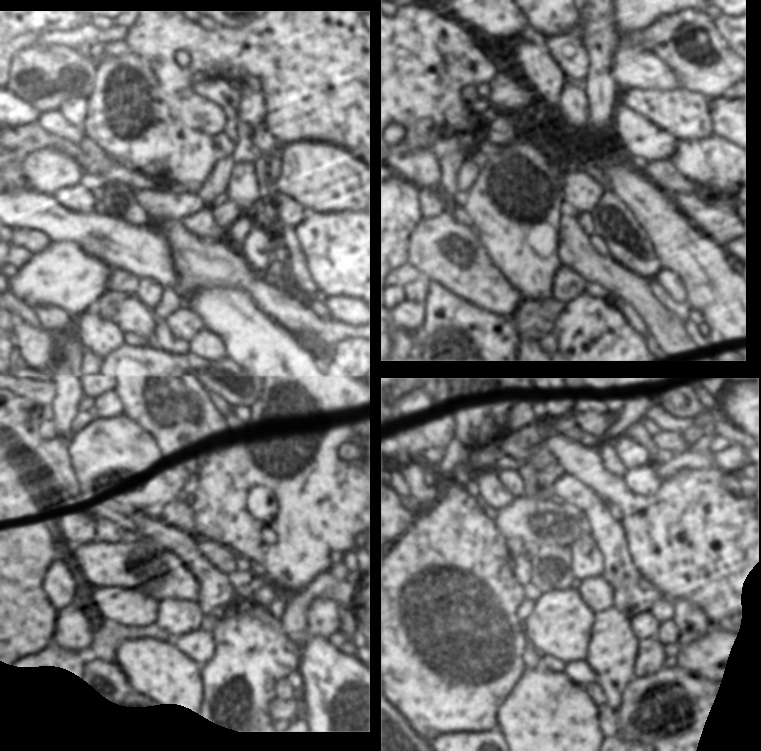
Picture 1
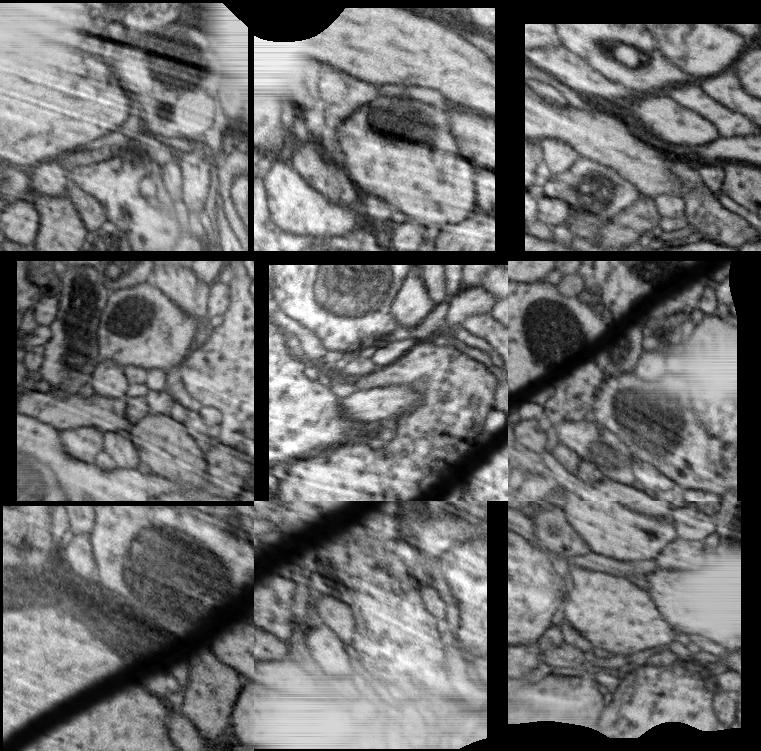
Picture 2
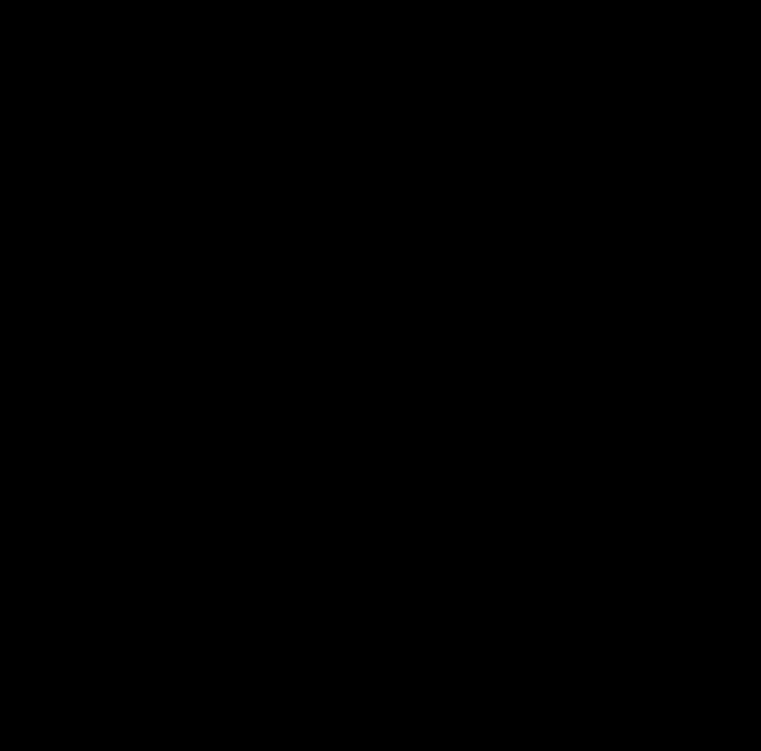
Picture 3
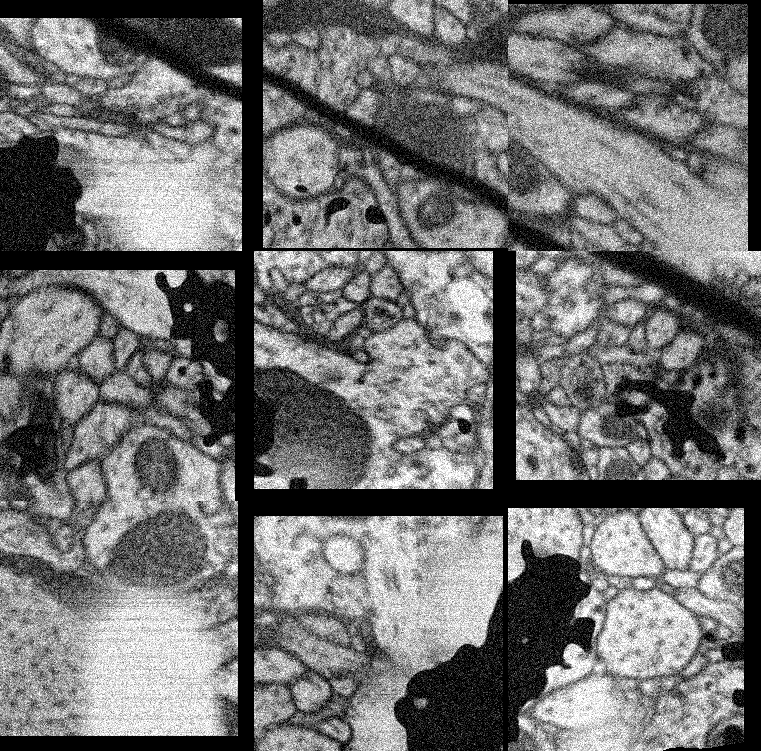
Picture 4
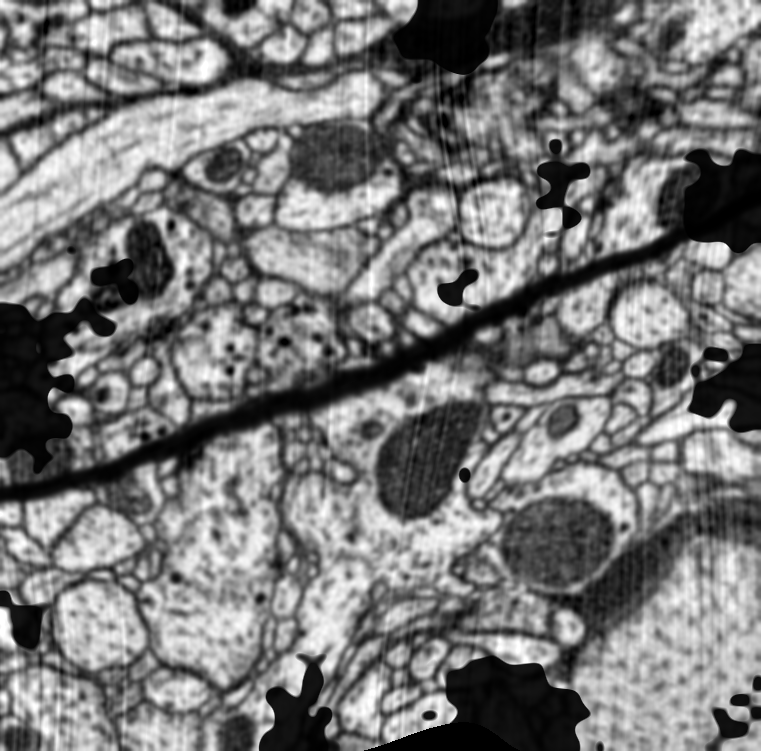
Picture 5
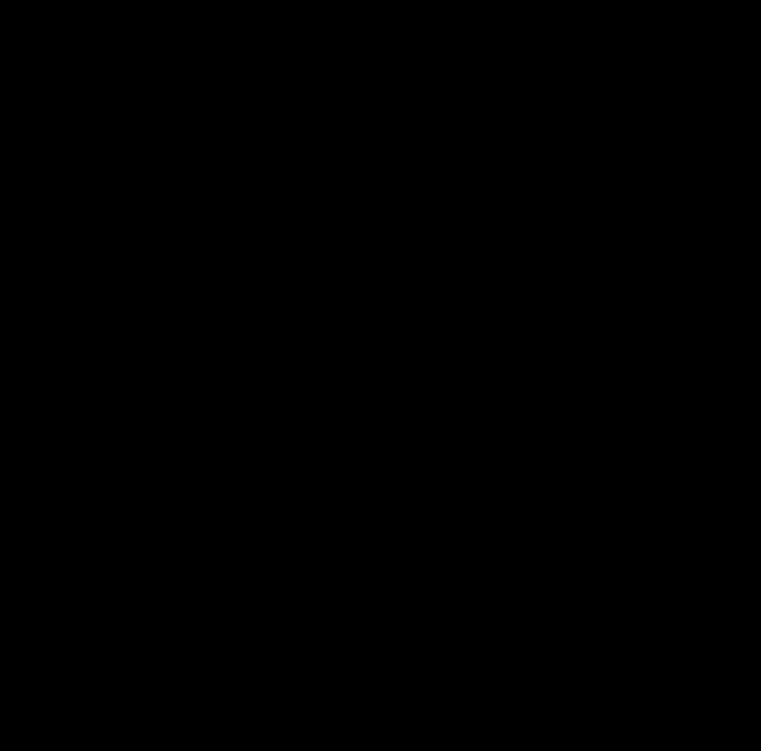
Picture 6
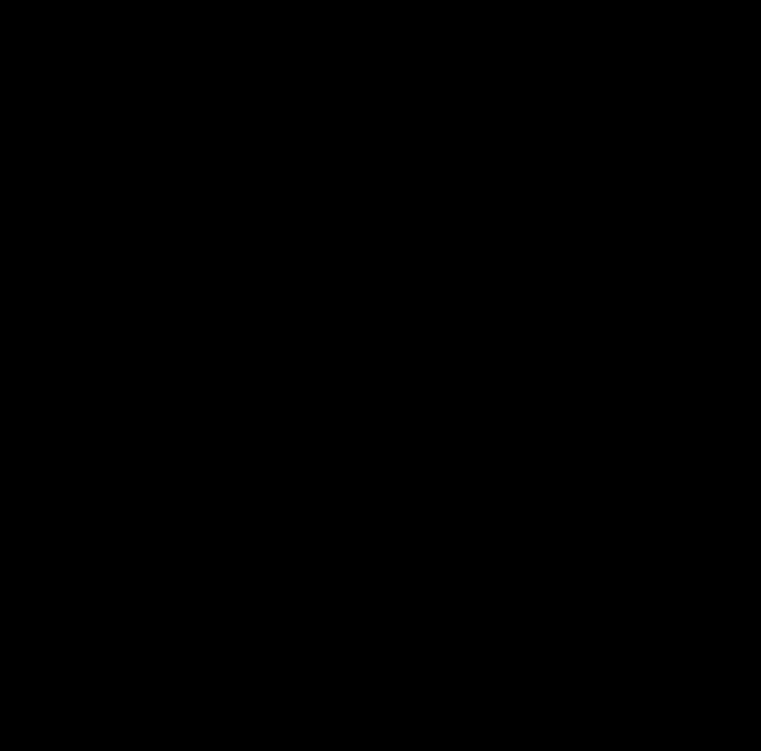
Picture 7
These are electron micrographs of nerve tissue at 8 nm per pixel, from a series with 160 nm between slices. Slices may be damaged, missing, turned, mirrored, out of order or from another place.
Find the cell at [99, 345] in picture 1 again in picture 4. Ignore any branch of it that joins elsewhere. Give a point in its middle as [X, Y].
[76, 398]

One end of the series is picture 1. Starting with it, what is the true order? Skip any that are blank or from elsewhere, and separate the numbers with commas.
1, 4, 5, 2

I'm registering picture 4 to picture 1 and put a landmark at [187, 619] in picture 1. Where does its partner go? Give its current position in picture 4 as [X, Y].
[321, 706]

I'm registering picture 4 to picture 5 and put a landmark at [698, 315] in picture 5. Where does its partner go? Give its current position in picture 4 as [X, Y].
[17, 293]

